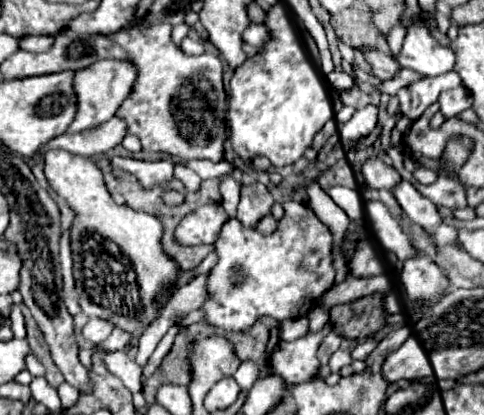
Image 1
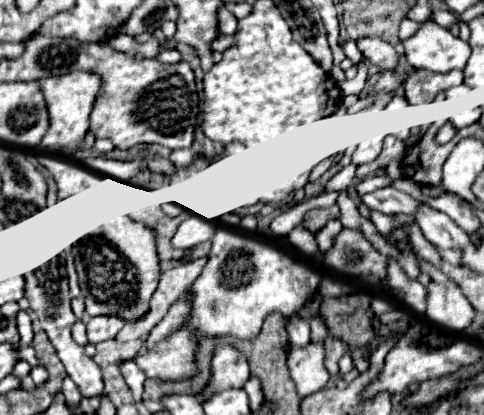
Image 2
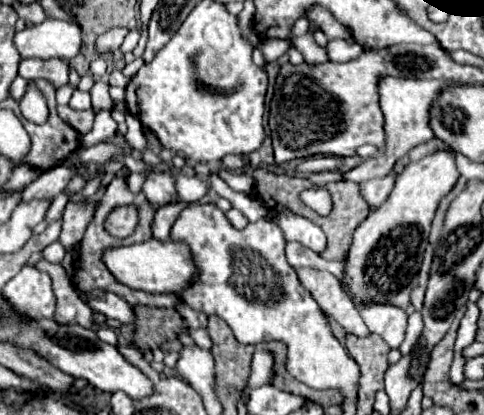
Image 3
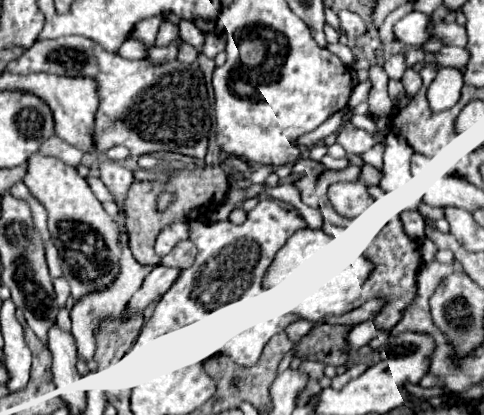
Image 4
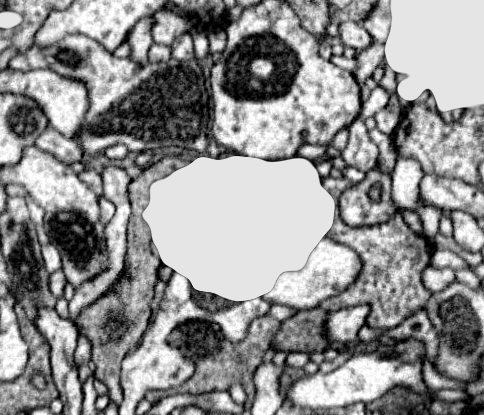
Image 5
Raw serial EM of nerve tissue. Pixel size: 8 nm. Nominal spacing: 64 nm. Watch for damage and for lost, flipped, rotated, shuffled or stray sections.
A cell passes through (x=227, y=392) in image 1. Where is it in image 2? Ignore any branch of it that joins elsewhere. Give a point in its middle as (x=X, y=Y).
(x=227, y=408)

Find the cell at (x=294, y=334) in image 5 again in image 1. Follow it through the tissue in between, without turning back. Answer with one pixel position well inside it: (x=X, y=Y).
(x=360, y=319)

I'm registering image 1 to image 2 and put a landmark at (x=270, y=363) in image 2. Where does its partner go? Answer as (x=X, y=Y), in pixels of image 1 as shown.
(x=259, y=356)

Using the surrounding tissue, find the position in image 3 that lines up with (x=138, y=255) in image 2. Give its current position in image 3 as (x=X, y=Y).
(x=356, y=253)

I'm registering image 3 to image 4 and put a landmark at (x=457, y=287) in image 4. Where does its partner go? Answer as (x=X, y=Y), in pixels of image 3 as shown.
(x=26, y=287)

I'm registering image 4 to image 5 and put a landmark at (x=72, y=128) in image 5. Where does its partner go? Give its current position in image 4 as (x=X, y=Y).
(x=74, y=132)

